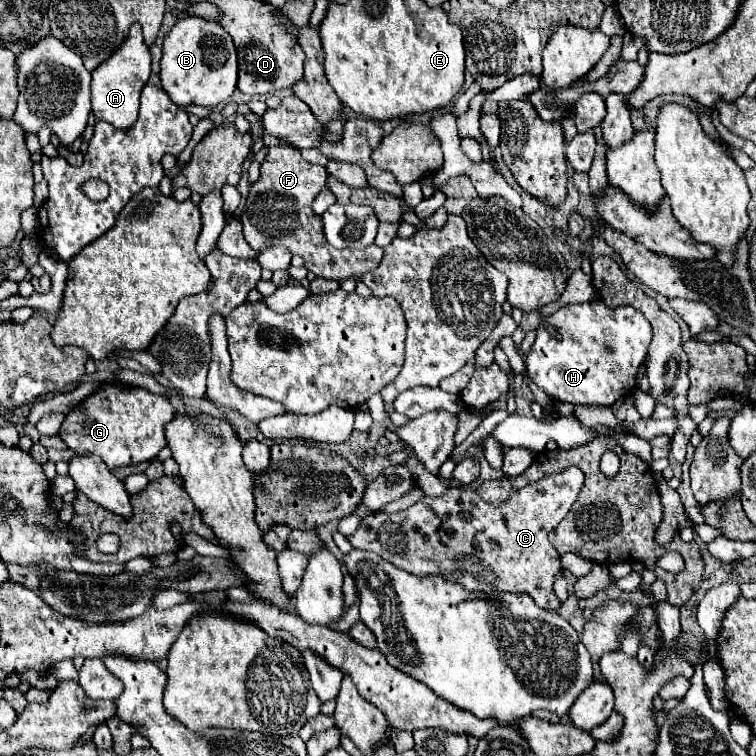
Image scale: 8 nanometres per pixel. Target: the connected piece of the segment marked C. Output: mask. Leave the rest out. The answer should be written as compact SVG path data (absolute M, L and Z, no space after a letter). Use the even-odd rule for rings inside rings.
M567 467L561 473L547 475L527 487L517 489L507 501L493 507L491 503L483 503L481 497L471 487L451 487L443 497L423 497L415 505L405 511L387 515L373 513L367 515L359 529L349 537L355 549L367 549L377 553L383 561L393 563L395 567L413 573L417 577L433 577L441 575L447 581L455 581L463 585L467 591L481 593L485 597L495 599L497 591L505 593L527 593L541 609L551 613L559 613L561 601L553 591L553 583L557 575L563 571L561 557L549 543L547 535L555 525L561 523L565 513L575 503L581 487L583 487L583 471L577 467Z

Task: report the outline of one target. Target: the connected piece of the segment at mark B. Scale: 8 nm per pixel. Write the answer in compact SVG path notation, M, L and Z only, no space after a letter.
M185 17L179 19L165 35L161 57L161 83L171 101L179 107L217 107L221 103L227 103L227 99L237 89L237 79L239 65L235 43L219 23L199 17Z

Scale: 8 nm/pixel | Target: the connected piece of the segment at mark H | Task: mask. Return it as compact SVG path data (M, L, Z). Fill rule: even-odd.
M587 301L579 305L565 305L555 315L545 317L545 323L559 327L559 333L563 335L559 341L547 333L547 327L541 323L537 327L537 339L529 351L527 365L529 365L529 377L533 383L543 389L551 399L563 401L563 403L585 403L585 405L605 405L611 407L621 397L629 395L631 389L637 385L637 371L639 363L645 359L649 343L651 343L651 325L631 305L619 305L619 307L607 307L603 301Z

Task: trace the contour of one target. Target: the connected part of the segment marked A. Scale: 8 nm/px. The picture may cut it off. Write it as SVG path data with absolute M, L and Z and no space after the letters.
M139 23L131 25L131 31L123 45L93 71L91 81L91 103L93 113L99 121L107 121L117 129L129 129L137 121L139 113L139 97L141 89L149 81L151 75L151 51L143 39L143 31Z

